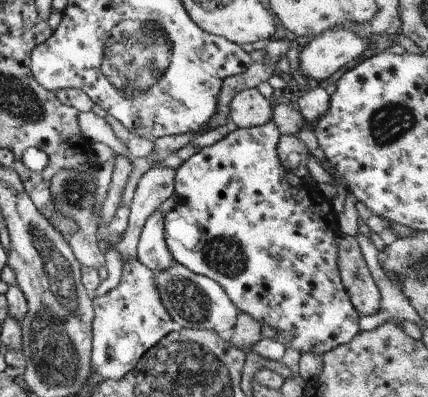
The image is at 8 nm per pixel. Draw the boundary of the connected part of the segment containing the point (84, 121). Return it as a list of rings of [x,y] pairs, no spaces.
[[[91,111],[81,112],[77,115],[77,124],[81,136],[87,140],[88,144],[101,142],[105,146],[109,146],[115,154],[121,154],[121,156],[129,158],[129,162],[132,164],[133,158],[131,158],[127,148],[117,140],[103,118],[96,116]]]

